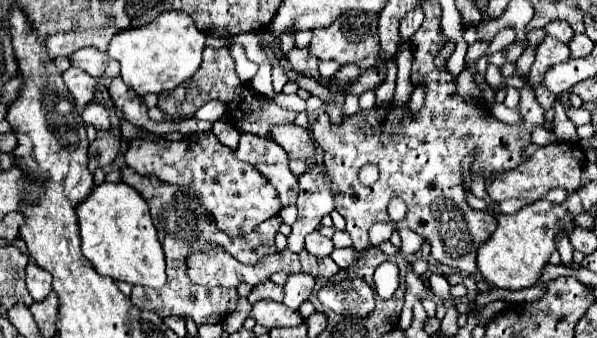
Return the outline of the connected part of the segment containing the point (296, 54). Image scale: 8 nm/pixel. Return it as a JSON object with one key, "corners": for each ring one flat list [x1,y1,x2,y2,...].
{"corners":[[293,46,287,52,287,58,289,58,291,66,299,72,309,72,311,68,317,68,317,64,319,64,319,60,307,48,297,48,297,46]]}

